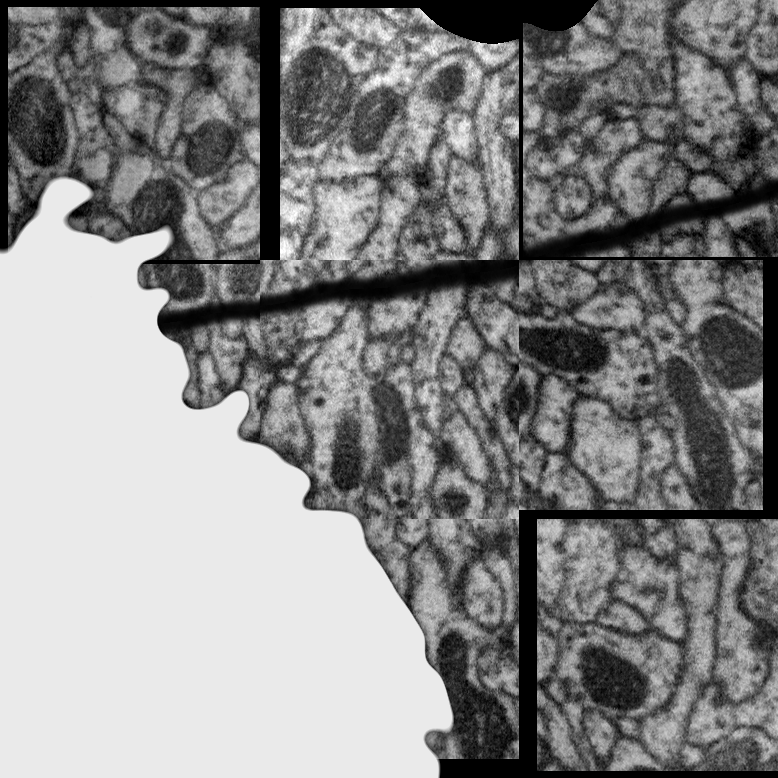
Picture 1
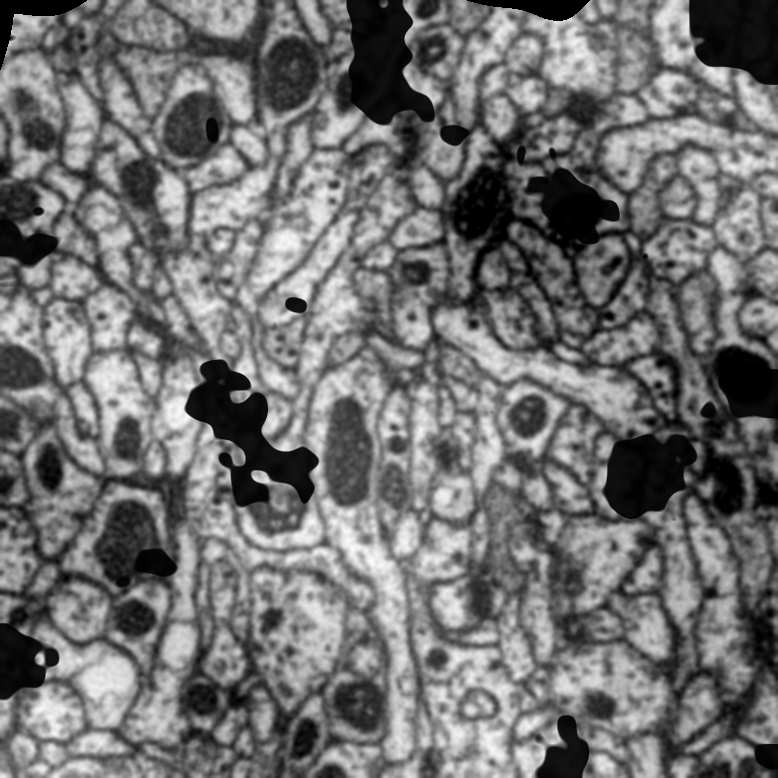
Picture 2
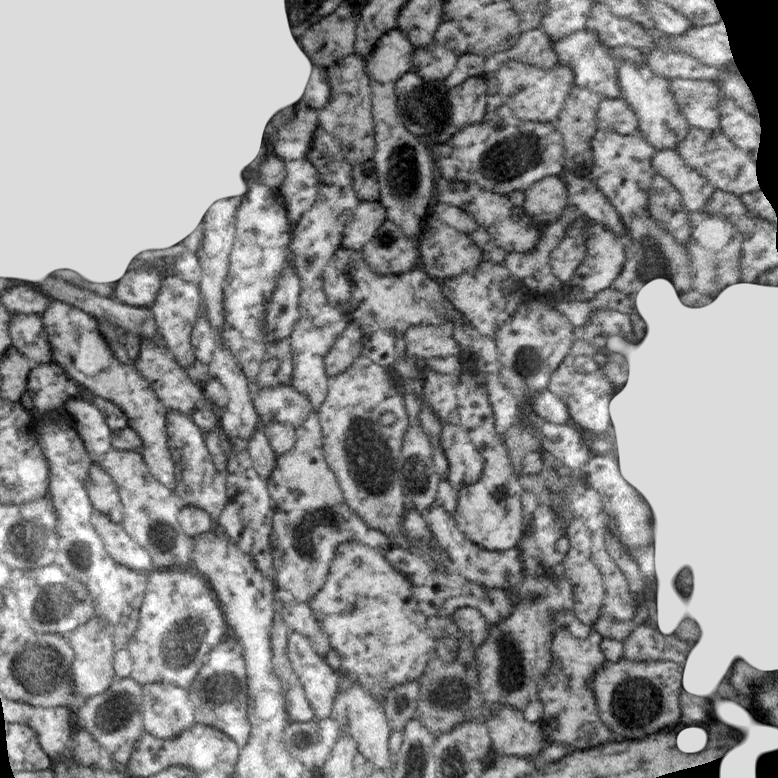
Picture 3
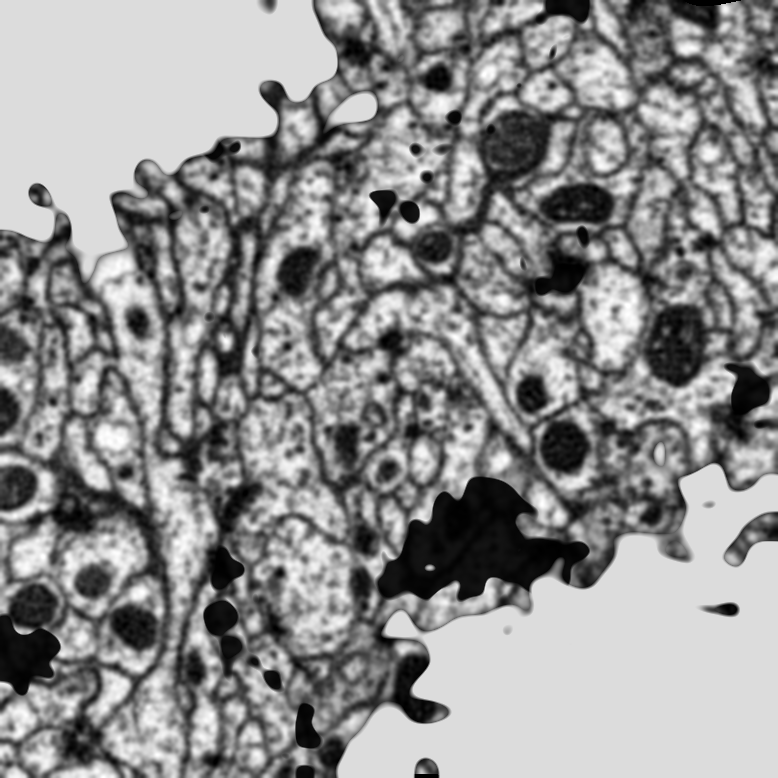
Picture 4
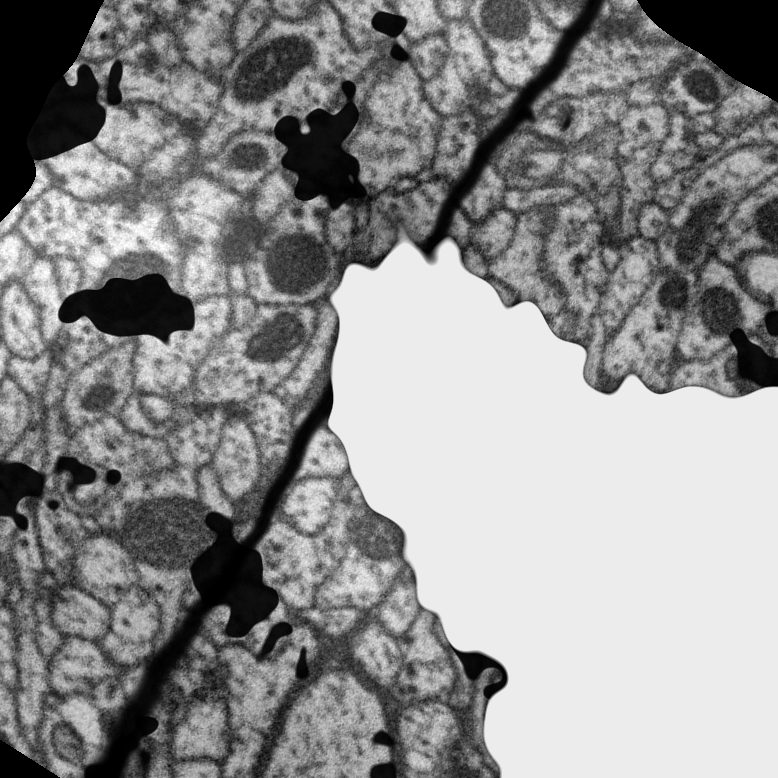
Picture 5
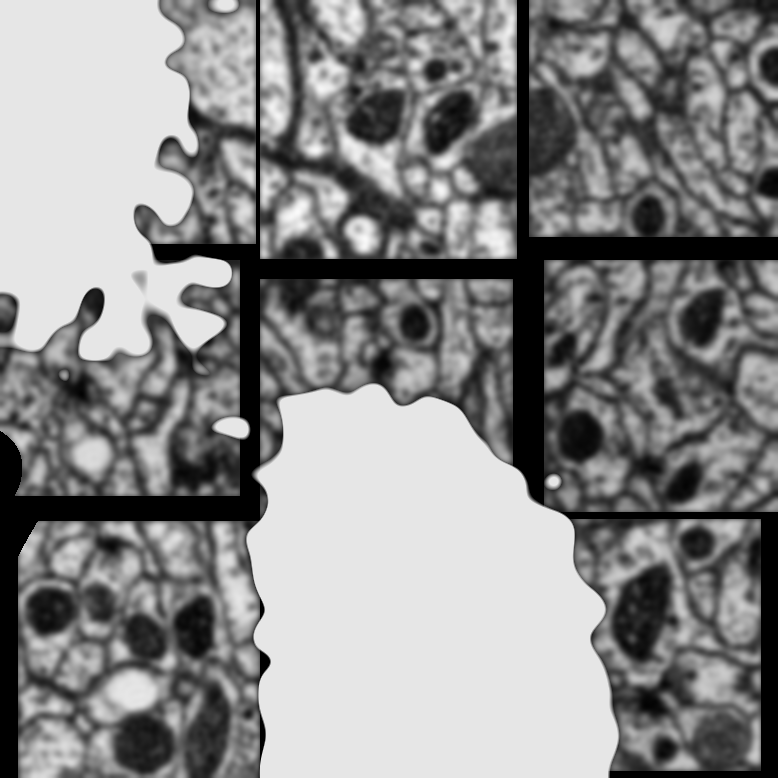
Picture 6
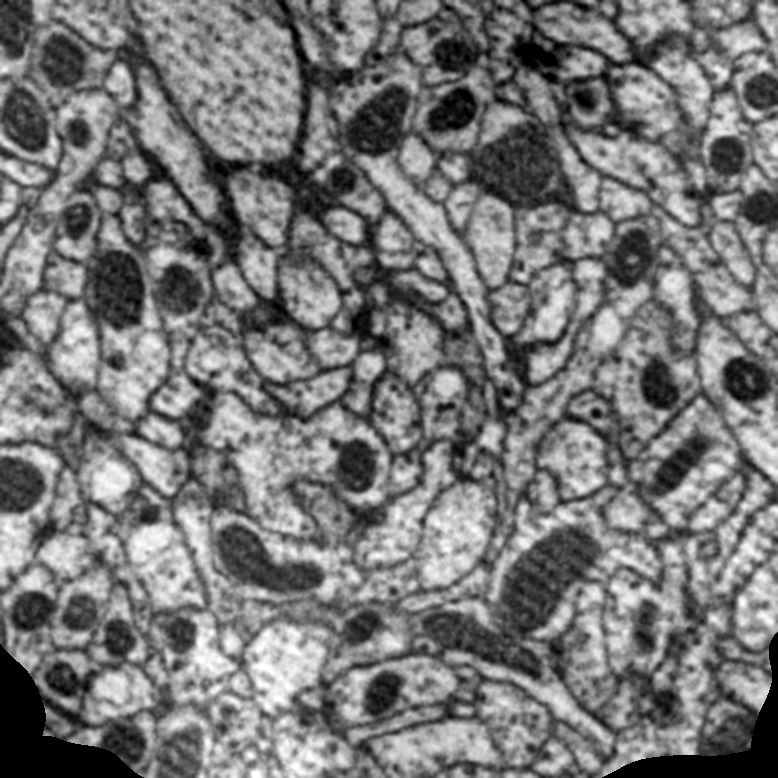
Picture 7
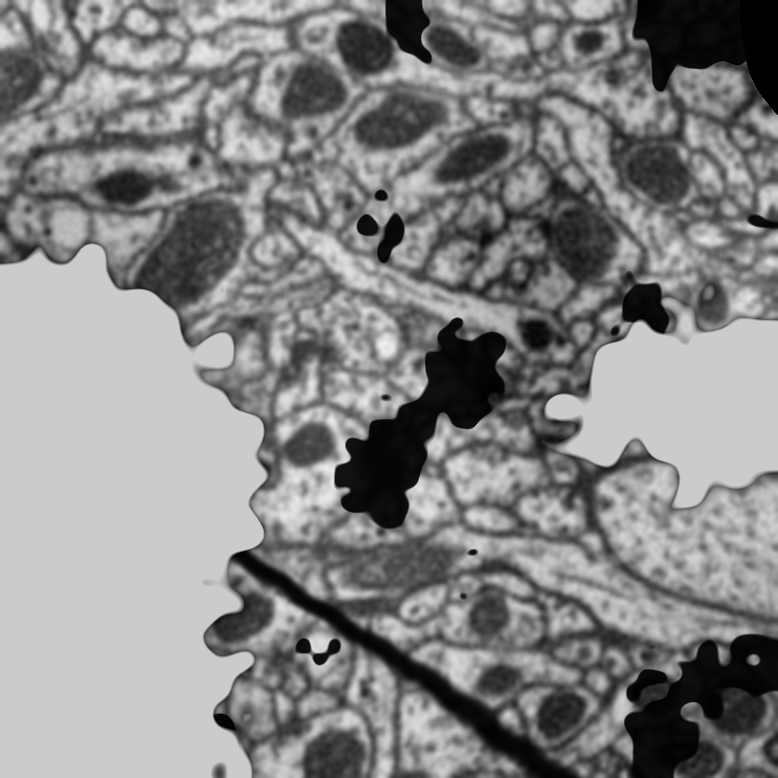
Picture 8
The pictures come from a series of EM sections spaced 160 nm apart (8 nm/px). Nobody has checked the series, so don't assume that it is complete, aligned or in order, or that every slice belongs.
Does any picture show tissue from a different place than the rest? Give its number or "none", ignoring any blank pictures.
none

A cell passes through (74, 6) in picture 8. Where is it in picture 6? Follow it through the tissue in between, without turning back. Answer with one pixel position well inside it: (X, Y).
(639, 615)

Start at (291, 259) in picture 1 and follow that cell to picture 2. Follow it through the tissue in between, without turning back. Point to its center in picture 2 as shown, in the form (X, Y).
(247, 242)

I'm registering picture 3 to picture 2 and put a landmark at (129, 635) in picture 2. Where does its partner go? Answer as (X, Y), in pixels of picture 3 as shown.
(220, 704)

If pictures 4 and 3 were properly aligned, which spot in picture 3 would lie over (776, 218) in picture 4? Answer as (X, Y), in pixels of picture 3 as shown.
(703, 105)

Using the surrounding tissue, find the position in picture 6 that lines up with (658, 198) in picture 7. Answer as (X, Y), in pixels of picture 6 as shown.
(668, 175)

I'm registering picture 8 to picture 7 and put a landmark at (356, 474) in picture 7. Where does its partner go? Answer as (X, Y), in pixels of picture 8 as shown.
(297, 442)

